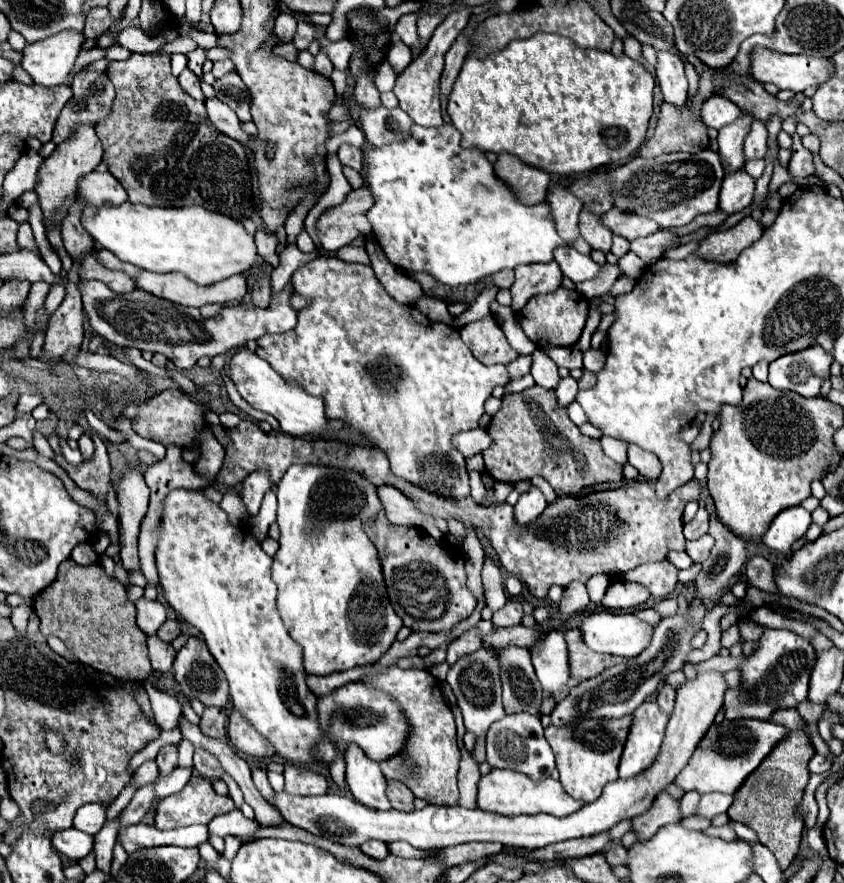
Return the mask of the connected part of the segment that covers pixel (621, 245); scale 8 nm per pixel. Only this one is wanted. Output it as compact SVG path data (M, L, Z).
M615 234L615 236L613 236L613 248L611 248L611 252L613 252L617 258L625 256L625 254L629 252L629 240Z

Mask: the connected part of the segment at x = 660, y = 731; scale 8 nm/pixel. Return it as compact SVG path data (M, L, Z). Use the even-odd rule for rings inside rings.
M643 702L633 714L633 726L619 764L619 778L635 778L657 760L665 738L669 714L655 702Z

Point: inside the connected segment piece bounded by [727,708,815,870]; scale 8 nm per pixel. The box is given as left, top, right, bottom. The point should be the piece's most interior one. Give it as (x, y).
(769, 801)

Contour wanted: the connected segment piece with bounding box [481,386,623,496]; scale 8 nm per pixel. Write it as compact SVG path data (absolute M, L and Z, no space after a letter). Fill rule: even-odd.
M533 386L515 396L505 394L503 408L491 418L487 432L493 442L481 454L487 472L499 482L515 484L543 476L557 496L573 496L585 486L623 480L623 466L603 454L599 440L579 432L567 418L567 410L559 408L553 390Z

